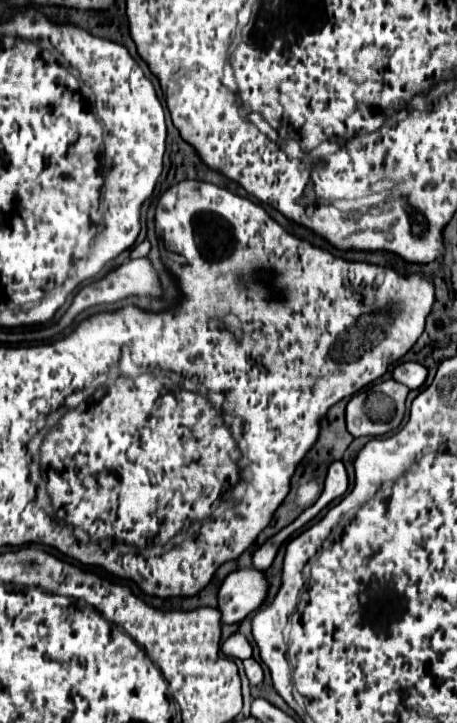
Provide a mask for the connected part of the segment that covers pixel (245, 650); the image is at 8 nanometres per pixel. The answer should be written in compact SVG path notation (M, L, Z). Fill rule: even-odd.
M240 633L230 635L230 637L224 641L222 651L224 651L224 655L228 655L228 657L238 657L238 659L248 659L248 657L252 657L252 647L250 647L250 643L246 641L246 637L240 635Z

